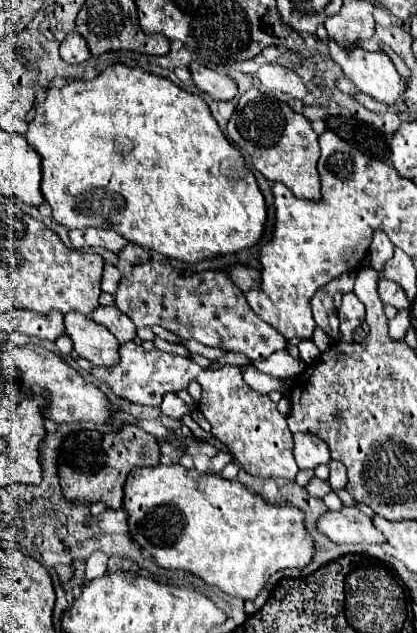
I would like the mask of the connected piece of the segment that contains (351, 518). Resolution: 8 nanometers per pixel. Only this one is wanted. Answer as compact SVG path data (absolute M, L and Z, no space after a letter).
M342 507L340 511L326 511L318 519L318 531L330 541L342 544L384 543L386 537L372 525L370 517L360 513L356 507Z

